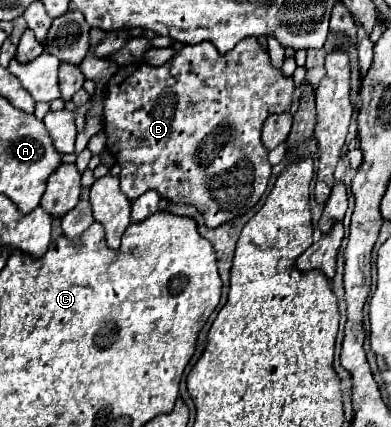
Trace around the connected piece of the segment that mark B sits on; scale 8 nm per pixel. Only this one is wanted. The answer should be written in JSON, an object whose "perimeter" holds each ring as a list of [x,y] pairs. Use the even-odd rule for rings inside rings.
{"perimeter":[[[245,38],[241,40],[231,52],[227,52],[225,56],[221,56],[217,52],[217,48],[213,48],[213,44],[209,44],[207,40],[195,46],[185,46],[183,50],[179,50],[169,62],[161,66],[149,66],[145,62],[137,62],[137,64],[129,64],[119,68],[119,72],[107,82],[107,96],[105,96],[105,134],[107,134],[107,150],[115,156],[117,164],[121,166],[121,190],[125,192],[125,196],[129,200],[139,198],[145,190],[155,190],[159,192],[161,198],[167,198],[171,202],[181,202],[181,204],[191,204],[195,206],[203,218],[205,218],[205,226],[207,228],[217,228],[225,222],[231,222],[235,218],[239,218],[241,214],[249,212],[265,194],[269,178],[271,178],[271,164],[267,162],[267,154],[269,150],[265,150],[263,142],[261,142],[261,128],[263,122],[271,116],[271,114],[281,114],[287,112],[291,102],[293,102],[293,78],[285,78],[281,74],[281,70],[273,68],[267,56],[267,50],[261,48],[261,44],[257,42],[257,38]]]}

